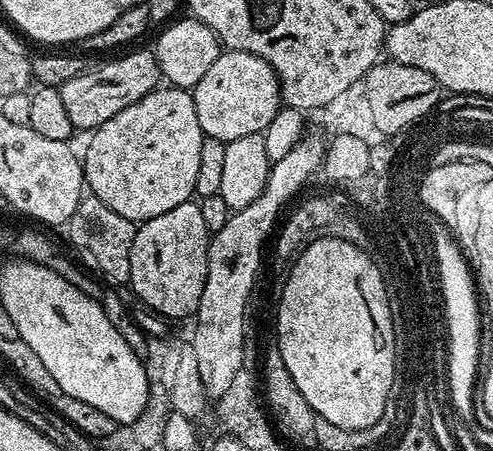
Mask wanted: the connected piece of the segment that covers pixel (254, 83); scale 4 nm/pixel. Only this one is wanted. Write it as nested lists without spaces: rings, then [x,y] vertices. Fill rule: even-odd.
[[[223,49],[216,64],[193,86],[192,93],[196,120],[200,120],[203,135],[224,143],[240,140],[240,136],[262,134],[283,105],[282,89],[278,87],[278,77],[270,63],[243,50]]]

